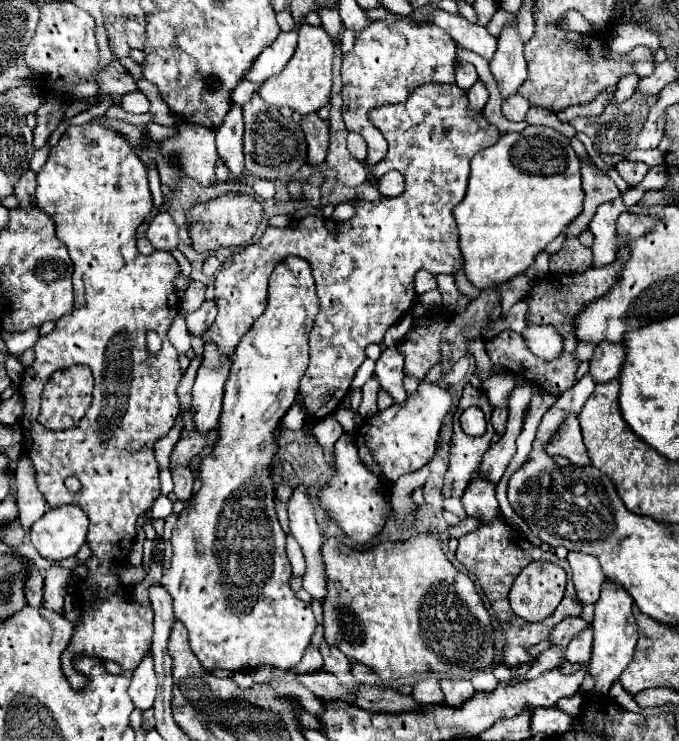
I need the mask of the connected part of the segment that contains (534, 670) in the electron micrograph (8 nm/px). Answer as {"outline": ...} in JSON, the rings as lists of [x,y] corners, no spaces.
{"outline":[[[552,646],[552,648],[544,650],[544,652],[536,658],[534,664],[530,664],[528,672],[524,672],[522,676],[514,676],[514,678],[510,680],[510,684],[516,684],[518,680],[536,680],[538,676],[542,676],[542,672],[552,670],[552,668],[558,668],[558,666],[562,664],[562,660],[564,660],[564,648]]]}

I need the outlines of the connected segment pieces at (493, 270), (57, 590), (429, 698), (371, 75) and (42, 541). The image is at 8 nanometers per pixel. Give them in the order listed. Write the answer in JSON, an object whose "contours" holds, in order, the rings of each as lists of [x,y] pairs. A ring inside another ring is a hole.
{"contours":[[[[528,126],[522,132],[504,134],[498,138],[498,142],[494,146],[478,152],[470,164],[472,164],[472,170],[470,170],[470,180],[468,180],[468,192],[466,192],[464,200],[454,208],[454,218],[458,224],[458,232],[460,232],[460,250],[464,256],[464,272],[468,276],[468,280],[476,288],[482,290],[482,288],[488,288],[488,286],[494,286],[500,282],[508,282],[512,276],[522,274],[534,262],[534,256],[538,252],[542,252],[546,248],[546,244],[552,242],[560,232],[564,232],[568,228],[568,224],[582,212],[582,202],[584,202],[584,188],[582,188],[582,178],[580,178],[582,176],[582,170],[580,170],[582,164],[570,146],[570,140],[566,136],[562,136],[560,132],[548,128],[548,126]]],[[[52,566],[50,570],[46,570],[46,578],[44,578],[44,598],[42,598],[44,600],[44,604],[42,604],[44,608],[54,610],[54,612],[62,612],[68,576],[70,576],[70,570],[66,570],[66,568]]],[[[420,680],[414,686],[412,696],[420,702],[420,704],[444,704],[444,694],[440,690],[438,680]]],[[[388,14],[384,20],[372,20],[358,32],[354,48],[342,60],[342,100],[344,122],[348,132],[358,132],[368,142],[368,164],[376,164],[386,156],[386,140],[368,120],[368,112],[382,104],[400,104],[422,84],[454,82],[456,42],[436,24],[414,24],[408,18]]],[[[66,504],[48,510],[30,530],[30,540],[48,560],[64,560],[74,556],[86,542],[88,516],[82,508]]]]}

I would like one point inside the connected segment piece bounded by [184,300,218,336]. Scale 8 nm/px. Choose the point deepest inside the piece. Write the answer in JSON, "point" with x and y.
{"point":[198,322]}

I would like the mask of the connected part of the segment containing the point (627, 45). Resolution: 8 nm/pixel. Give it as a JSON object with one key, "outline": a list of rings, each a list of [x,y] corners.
{"outline":[[[636,22],[626,24],[626,26],[618,26],[612,40],[610,40],[612,52],[626,54],[636,46],[648,46],[650,50],[656,50],[660,46],[660,40],[654,32],[638,26]]]}

